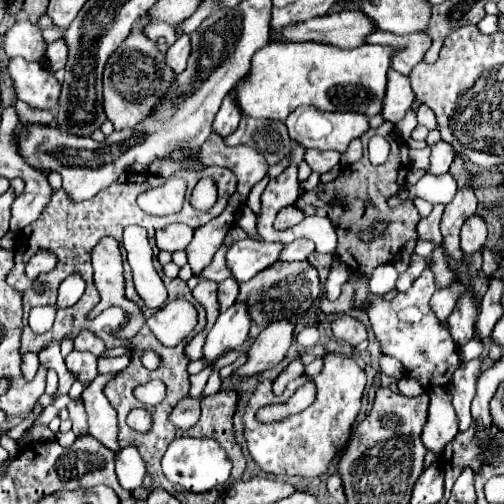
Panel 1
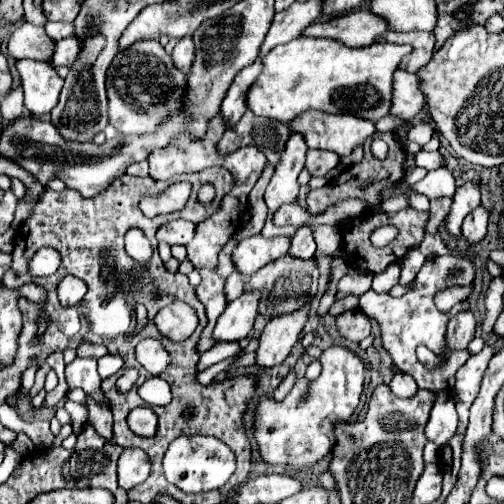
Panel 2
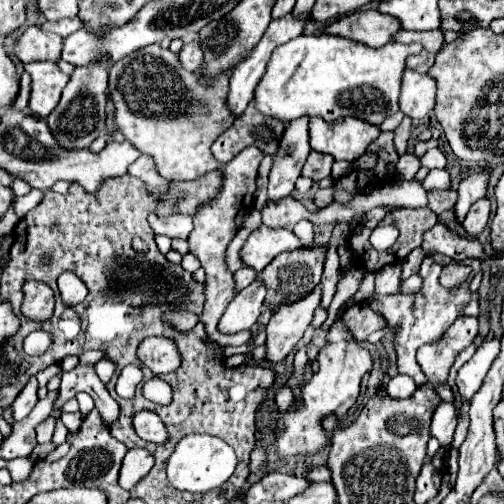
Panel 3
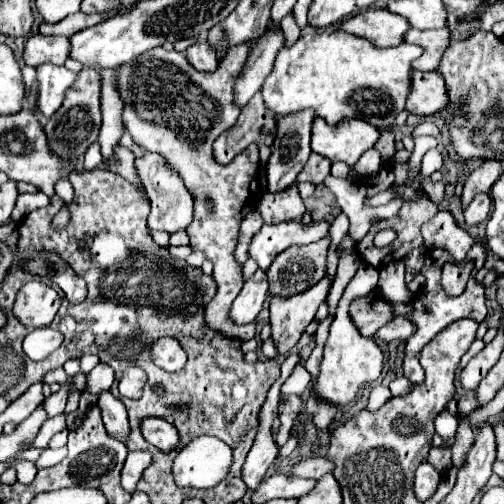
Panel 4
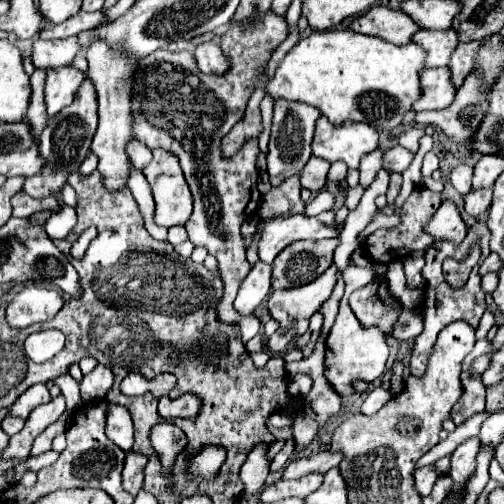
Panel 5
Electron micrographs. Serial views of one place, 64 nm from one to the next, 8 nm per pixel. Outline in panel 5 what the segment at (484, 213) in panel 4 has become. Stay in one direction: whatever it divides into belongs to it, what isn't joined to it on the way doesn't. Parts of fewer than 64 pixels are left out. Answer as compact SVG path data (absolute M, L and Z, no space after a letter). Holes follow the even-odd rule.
M482 188L482 190L476 190L476 192L470 192L466 194L466 206L464 210L474 216L474 218L480 218L492 204L492 190L488 188Z

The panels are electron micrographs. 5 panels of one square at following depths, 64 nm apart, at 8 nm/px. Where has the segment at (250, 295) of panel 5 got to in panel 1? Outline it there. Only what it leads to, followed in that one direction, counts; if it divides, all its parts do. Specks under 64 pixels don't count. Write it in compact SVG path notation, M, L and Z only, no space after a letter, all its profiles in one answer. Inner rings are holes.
M234 304L226 312L222 312L214 328L208 332L206 344L202 348L202 358L206 360L204 368L214 368L220 356L240 348L248 338L250 326L252 320L248 318L248 308L244 304Z

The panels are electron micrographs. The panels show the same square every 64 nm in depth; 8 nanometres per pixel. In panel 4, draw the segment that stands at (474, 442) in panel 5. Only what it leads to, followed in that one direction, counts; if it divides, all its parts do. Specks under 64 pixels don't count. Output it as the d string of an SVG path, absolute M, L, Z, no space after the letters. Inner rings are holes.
M460 416L460 424L458 424L458 432L454 436L454 444L452 444L452 462L460 468L464 464L464 456L470 450L474 442L474 430L470 426L470 418L468 416Z

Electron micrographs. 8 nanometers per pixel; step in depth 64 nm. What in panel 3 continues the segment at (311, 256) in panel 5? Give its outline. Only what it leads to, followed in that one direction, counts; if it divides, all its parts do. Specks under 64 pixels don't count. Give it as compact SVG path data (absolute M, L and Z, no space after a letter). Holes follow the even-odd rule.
M300 248L300 250L292 250L292 252L284 252L284 254L276 256L276 258L272 260L272 264L268 264L268 266L256 276L256 280L264 282L264 286L266 286L266 290L268 290L264 304L274 312L280 304L294 304L296 300L302 300L304 296L308 296L308 294L316 288L316 284L318 284L320 280L306 280L306 278L320 278L320 274L322 274L322 272L320 272L320 266L322 266L320 258L322 258L322 256L324 256L322 248L312 248L312 250Z

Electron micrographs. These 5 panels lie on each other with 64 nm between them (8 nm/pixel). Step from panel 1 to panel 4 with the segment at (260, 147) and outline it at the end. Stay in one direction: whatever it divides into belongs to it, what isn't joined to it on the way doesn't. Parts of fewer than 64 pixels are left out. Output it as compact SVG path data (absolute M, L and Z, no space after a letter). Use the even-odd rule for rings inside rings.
M260 92L242 108L236 124L214 142L214 156L220 164L234 160L250 144L272 146L276 134L276 118L262 104Z

